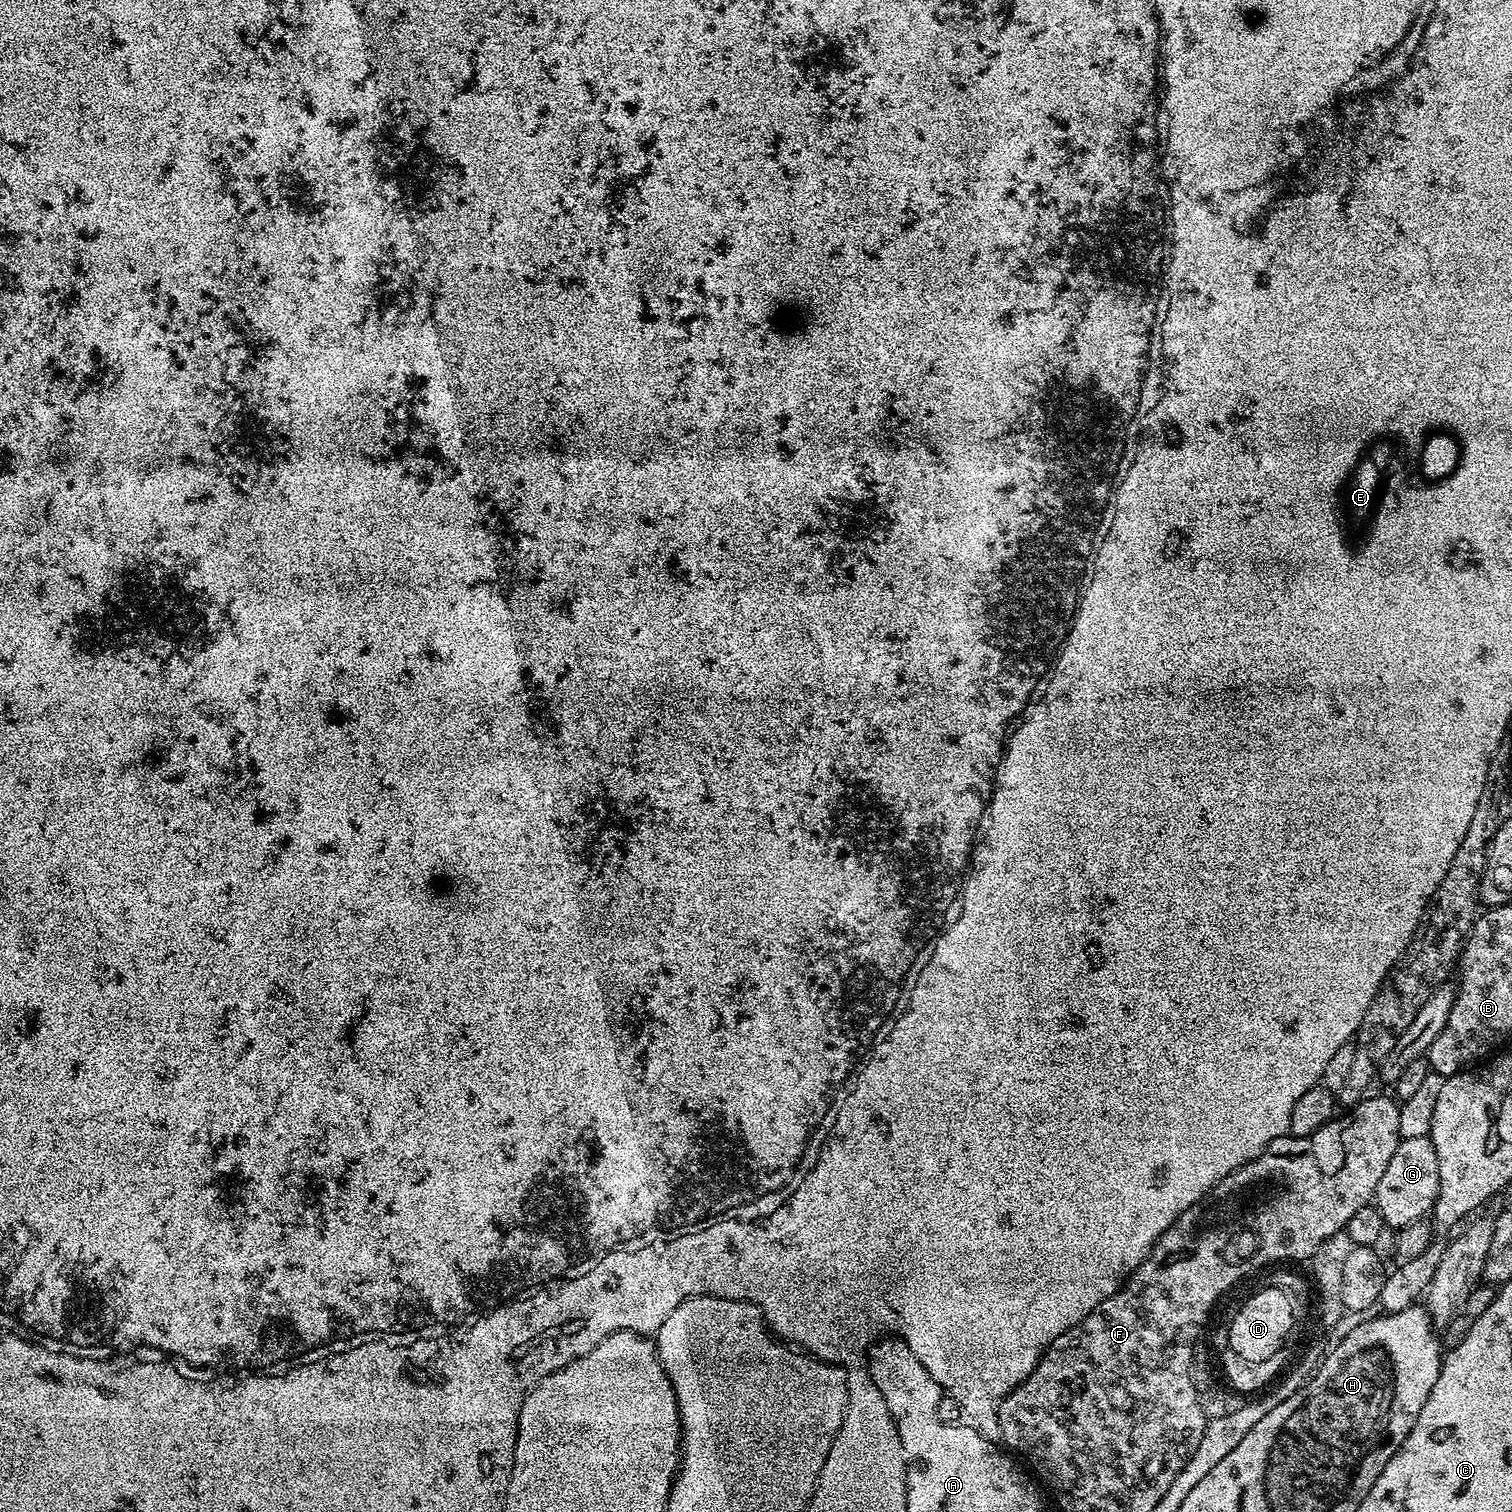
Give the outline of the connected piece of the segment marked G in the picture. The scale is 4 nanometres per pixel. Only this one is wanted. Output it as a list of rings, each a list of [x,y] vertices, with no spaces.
[[[1431,1135],[1404,1138],[1401,1139],[1398,1150],[1394,1150],[1382,1179],[1378,1181],[1374,1206],[1382,1214],[1385,1225],[1395,1230],[1415,1220],[1425,1219],[1435,1209],[1439,1189],[1438,1154],[1434,1150]]]

